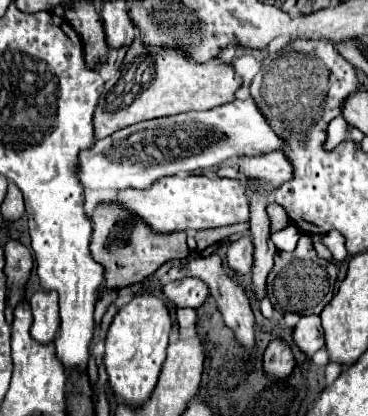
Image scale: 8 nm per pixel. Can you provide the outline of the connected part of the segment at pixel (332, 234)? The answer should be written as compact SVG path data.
M329 231L327 235L323 235L323 245L333 253L333 257L337 261L343 261L347 257L347 251L345 251L345 239L339 231Z

